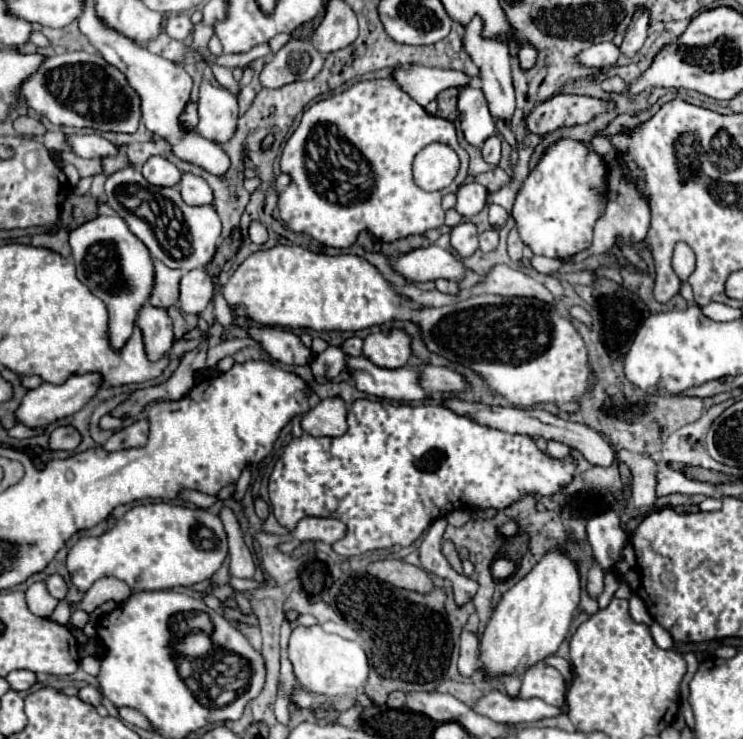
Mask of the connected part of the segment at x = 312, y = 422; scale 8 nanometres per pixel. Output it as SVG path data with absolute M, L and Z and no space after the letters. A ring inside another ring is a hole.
M340 397L322 399L302 417L302 429L314 437L340 437L346 433L346 405Z

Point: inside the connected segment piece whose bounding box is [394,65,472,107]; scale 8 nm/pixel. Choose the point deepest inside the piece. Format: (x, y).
(422, 83)

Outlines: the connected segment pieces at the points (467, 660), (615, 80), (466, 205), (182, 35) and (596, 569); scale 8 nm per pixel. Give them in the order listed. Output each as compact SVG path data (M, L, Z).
M462 631L458 671L464 677L470 677L476 669L478 669L478 637L472 631Z
M606 77L600 85L608 93L622 93L622 95L626 95L626 91L628 91L628 83L624 83L620 77Z
M468 181L458 189L456 195L458 195L456 211L464 217L472 217L472 215L480 213L480 209L486 205L488 191L484 185L480 185L476 181Z
M178 13L178 15L172 15L166 23L166 33L172 37L172 39L178 39L178 41L184 41L190 33L192 33L194 25L190 21L190 15L188 13Z
M592 561L590 565L590 571L588 571L588 583L586 583L586 589L588 589L588 595L598 599L604 591L604 569L598 565L598 561Z

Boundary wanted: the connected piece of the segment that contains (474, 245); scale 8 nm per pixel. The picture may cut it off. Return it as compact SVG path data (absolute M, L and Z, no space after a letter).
M460 223L452 227L450 245L458 251L460 257L470 257L478 249L478 229L474 223Z

